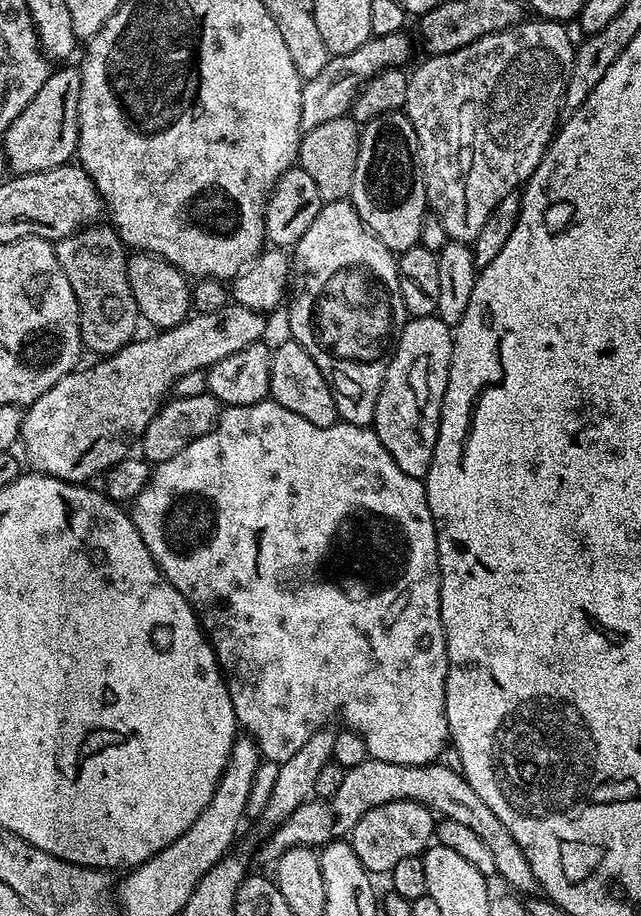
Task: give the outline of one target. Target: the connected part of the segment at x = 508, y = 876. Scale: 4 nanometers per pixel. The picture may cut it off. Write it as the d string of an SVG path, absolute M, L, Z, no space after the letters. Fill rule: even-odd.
M371 758L362 761L358 766L345 771L342 786L338 786L338 790L334 790L332 796L307 800L305 804L298 806L298 810L292 812L292 816L287 822L271 829L269 836L272 837L261 846L260 856L264 860L275 862L280 859L280 855L291 848L319 849L332 840L351 837L354 826L358 826L358 818L362 818L362 814L366 814L366 810L374 810L374 806L382 806L386 802L395 800L414 800L419 804L425 804L426 807L432 809L433 813L439 814L445 820L463 822L464 825L470 826L470 830L474 830L474 834L478 834L478 838L482 838L482 842L486 842L486 846L490 849L490 854L494 858L496 876L499 879L502 878L510 887L517 888L517 890L512 889L517 893L537 891L538 885L534 878L534 870L530 870L530 862L526 862L526 854L522 854L522 846L518 846L518 842L514 842L510 830L506 830L506 826L502 826L502 822L498 819L498 814L494 814L494 810L490 810L490 806L486 806L486 802L482 802L482 798L478 798L478 794L474 794L474 786L470 786L470 782L466 782L463 772L455 772L441 762L423 764L422 766L402 766L394 762L382 762Z

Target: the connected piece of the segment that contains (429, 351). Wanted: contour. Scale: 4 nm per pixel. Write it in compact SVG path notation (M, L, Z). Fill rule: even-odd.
M413 316L405 324L400 339L396 341L396 350L382 382L382 390L378 394L378 402L374 410L371 427L382 446L398 462L402 474L410 474L410 478L423 480L430 470L430 462L434 458L434 446L438 442L438 426L440 411L446 394L448 371L452 361L453 329L442 322L439 316Z

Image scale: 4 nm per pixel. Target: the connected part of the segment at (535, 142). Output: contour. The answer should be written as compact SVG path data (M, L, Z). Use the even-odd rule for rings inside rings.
M528 18L512 28L478 38L474 42L470 42L470 46L465 48L459 48L441 56L429 55L425 64L418 65L414 70L411 69L403 111L408 113L410 122L414 126L414 134L418 134L420 170L424 173L428 207L442 222L442 226L446 226L449 240L463 240L465 242L476 240L478 230L482 230L482 226L486 226L486 218L490 218L494 206L498 206L498 202L502 202L502 198L506 198L506 194L515 192L527 184L536 167L542 162L544 151L551 144L562 120L560 112L562 113L564 108L564 95L566 94L566 86L570 82L570 70L576 53L574 40L568 37L568 32L564 28L567 27L559 20Z

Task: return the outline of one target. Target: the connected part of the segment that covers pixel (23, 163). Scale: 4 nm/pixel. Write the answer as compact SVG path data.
M60 66L46 78L46 82L42 86L42 90L38 90L38 94L34 94L34 98L30 98L30 102L22 110L22 114L18 114L18 118L14 118L14 122L10 122L10 126L2 133L4 140L3 159L8 161L8 167L13 173L23 174L26 172L41 172L42 170L50 170L57 168L63 164L69 163L76 156L76 147L78 146L78 98L80 97L80 69L72 66L72 68L64 68L68 66Z

